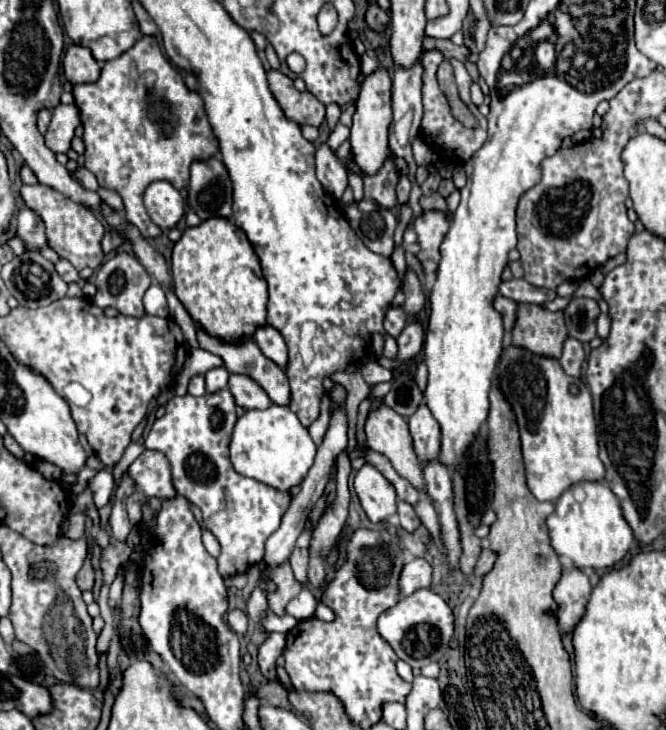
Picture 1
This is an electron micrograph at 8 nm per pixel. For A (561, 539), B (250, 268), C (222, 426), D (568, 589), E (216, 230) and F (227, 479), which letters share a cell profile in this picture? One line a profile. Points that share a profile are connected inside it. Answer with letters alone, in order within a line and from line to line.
A
B E
C F
D

